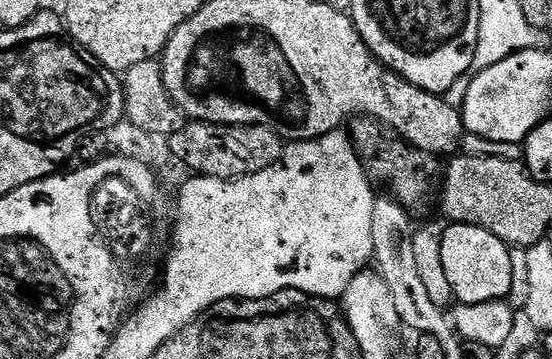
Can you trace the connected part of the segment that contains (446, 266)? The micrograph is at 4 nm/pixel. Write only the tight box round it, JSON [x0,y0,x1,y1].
[440,222,513,305]

